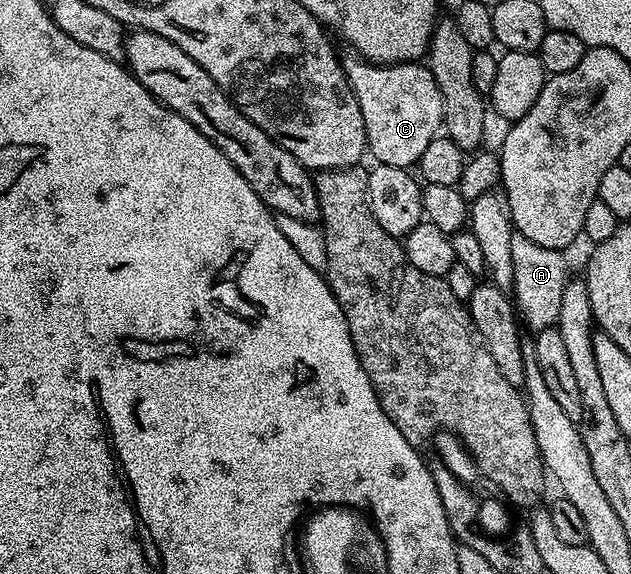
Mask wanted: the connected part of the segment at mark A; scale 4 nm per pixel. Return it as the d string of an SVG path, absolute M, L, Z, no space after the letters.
M513 231L510 254L513 255L514 265L512 296L521 317L527 319L527 324L534 332L553 327L562 304L562 293L570 279L570 267L566 262L565 253L557 248L538 246L521 232Z

